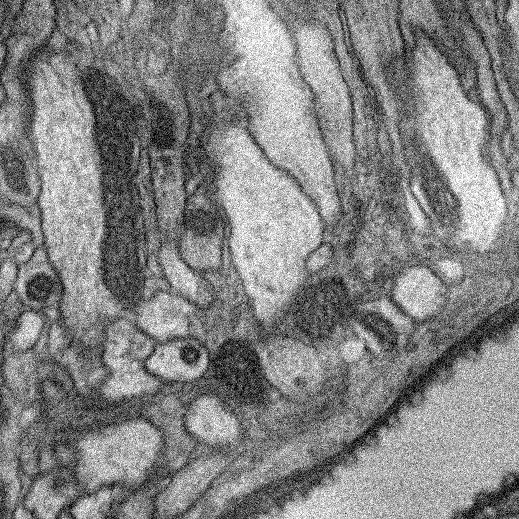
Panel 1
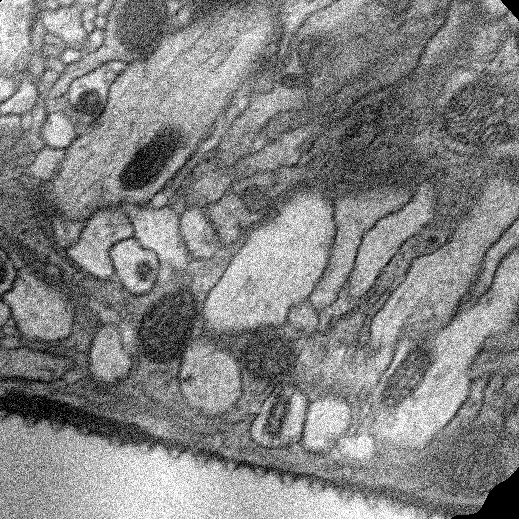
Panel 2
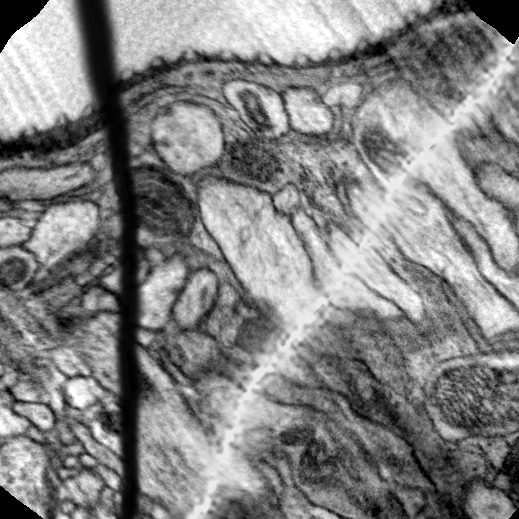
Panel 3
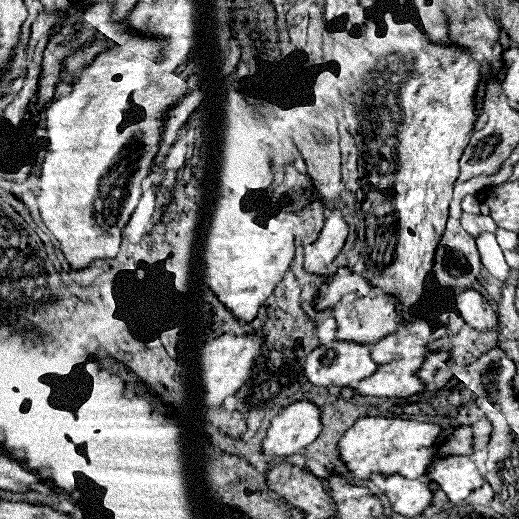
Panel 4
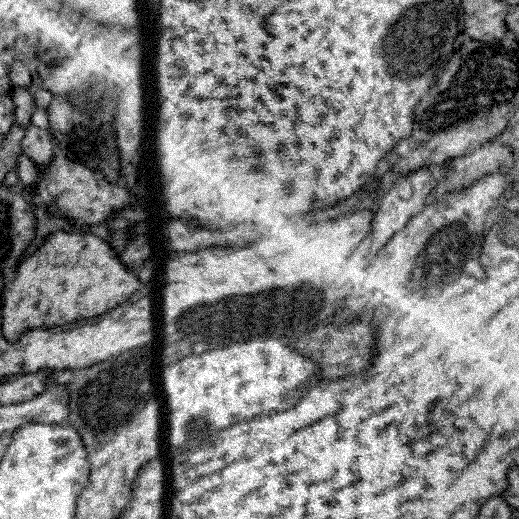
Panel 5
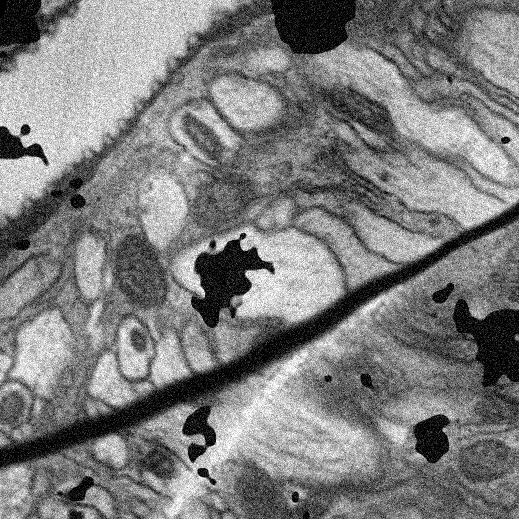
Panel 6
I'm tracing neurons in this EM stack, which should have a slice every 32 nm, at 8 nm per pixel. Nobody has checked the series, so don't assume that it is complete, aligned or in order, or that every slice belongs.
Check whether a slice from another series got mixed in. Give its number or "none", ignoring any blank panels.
5

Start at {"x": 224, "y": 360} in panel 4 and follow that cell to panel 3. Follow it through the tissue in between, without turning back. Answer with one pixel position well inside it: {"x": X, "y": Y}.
{"x": 189, "y": 135}

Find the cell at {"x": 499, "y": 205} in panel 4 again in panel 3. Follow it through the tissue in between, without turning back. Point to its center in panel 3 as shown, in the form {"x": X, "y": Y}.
{"x": 81, "y": 490}

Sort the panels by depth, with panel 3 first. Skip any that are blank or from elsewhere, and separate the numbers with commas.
3, 2, 6, 1, 4

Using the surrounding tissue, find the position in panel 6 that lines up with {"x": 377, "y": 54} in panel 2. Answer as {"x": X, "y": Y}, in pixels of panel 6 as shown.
{"x": 453, "y": 368}

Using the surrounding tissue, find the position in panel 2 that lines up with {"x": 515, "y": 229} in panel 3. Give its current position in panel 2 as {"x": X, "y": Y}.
{"x": 517, "y": 300}

